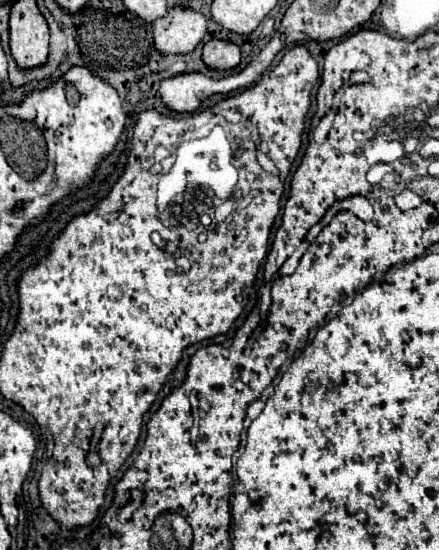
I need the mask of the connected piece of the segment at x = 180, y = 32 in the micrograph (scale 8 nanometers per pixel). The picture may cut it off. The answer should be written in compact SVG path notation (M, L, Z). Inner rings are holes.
M175 5L175 7L171 7L167 11L165 17L159 17L159 19L153 21L155 47L163 55L171 55L171 53L191 53L199 45L199 41L203 39L205 33L207 33L207 17L201 11L195 11L191 7Z

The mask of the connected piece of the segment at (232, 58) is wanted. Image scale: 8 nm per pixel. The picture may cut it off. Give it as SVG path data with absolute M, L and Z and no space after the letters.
M211 39L203 47L203 61L211 69L229 69L229 67L235 67L241 61L239 45L235 45L231 41Z

